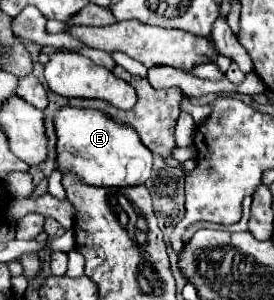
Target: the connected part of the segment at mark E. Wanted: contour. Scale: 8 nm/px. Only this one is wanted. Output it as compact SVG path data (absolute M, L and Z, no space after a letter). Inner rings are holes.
M64 105L54 115L54 129L56 169L62 175L72 171L82 183L96 187L140 185L150 177L154 153L140 141L138 133L130 125L114 121L104 111Z

